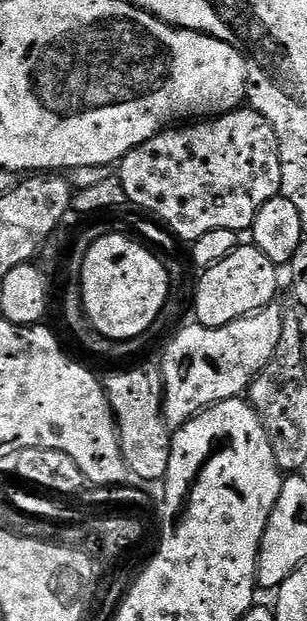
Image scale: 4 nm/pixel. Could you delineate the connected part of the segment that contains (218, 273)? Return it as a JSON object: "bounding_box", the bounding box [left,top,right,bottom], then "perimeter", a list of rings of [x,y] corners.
{"bounding_box":[195,243,280,327],"perimeter":[[[254,243],[240,244],[229,259],[221,259],[212,269],[202,270],[195,289],[195,317],[205,327],[225,327],[242,317],[249,317],[266,309],[276,300],[280,270]]]}

